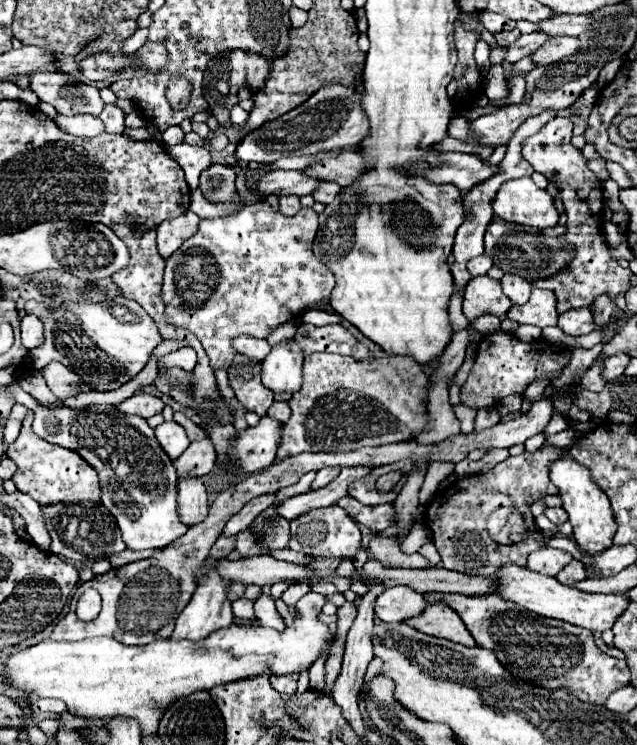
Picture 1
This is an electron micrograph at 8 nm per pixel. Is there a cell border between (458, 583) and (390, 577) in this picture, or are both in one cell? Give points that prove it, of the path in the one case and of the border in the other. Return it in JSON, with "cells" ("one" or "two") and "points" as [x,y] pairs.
{"cells":"one","points":[[456,585]]}

